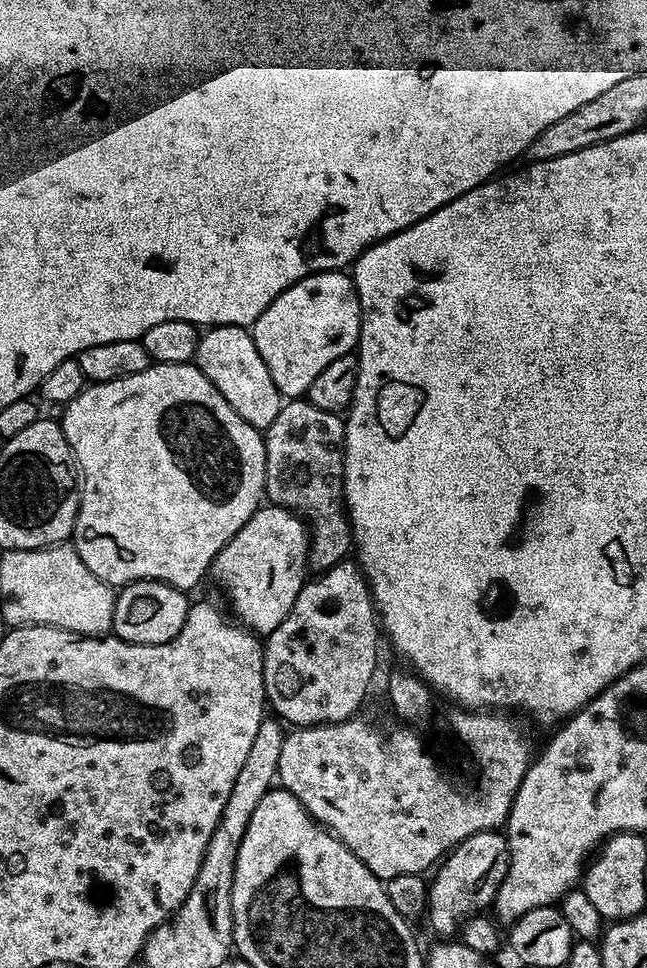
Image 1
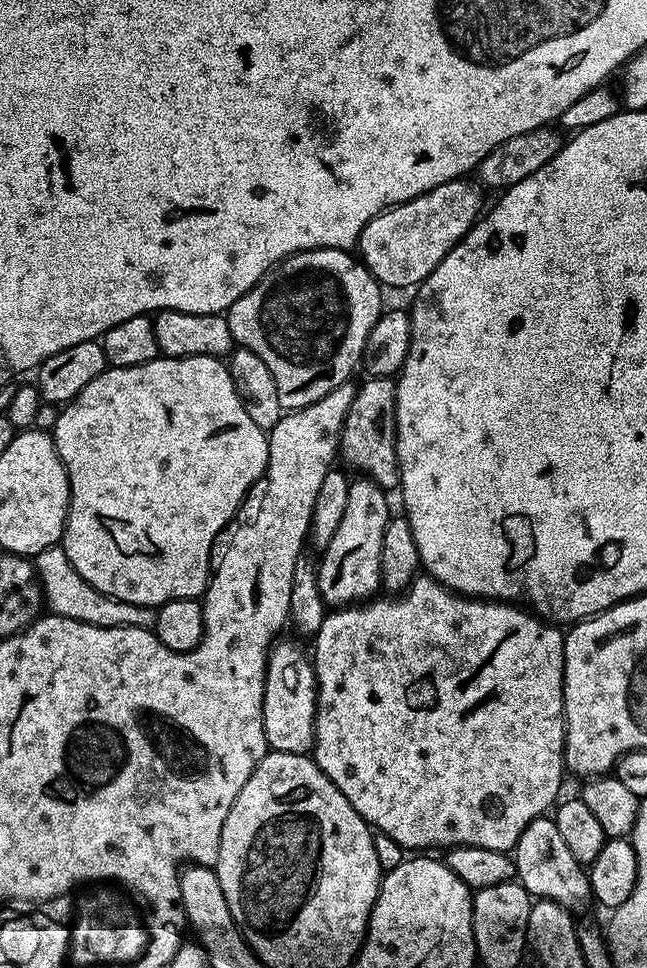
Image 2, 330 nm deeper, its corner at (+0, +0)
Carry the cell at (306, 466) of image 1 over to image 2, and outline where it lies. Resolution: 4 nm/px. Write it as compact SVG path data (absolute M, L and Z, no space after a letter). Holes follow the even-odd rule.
M368 376L364 378L364 381L359 381L358 387L356 389L356 397L354 402L350 402L350 410L346 414L346 422L342 426L340 431L340 450L339 455L342 460L345 460L352 468L357 468L359 475L361 477L373 480L379 488L385 490L395 489L400 483L400 468L396 464L396 380L391 376Z

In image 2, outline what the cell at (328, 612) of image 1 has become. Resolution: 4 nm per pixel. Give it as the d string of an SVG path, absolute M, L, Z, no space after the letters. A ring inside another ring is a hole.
M356 478L350 483L346 514L342 514L342 522L338 522L334 538L330 538L328 545L322 549L321 556L324 557L319 557L316 570L318 590L325 605L333 609L367 602L381 591L379 578L382 566L382 534L386 534L390 519L388 500L384 496L387 496L385 489L379 488L373 480Z

